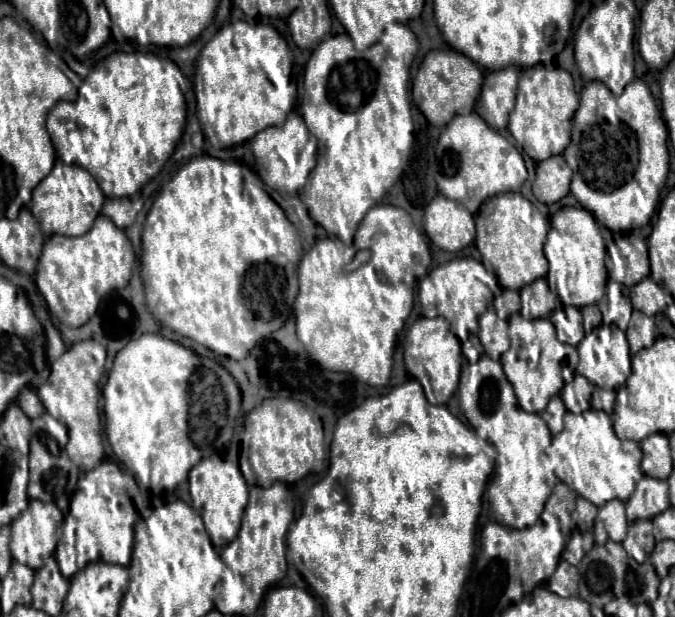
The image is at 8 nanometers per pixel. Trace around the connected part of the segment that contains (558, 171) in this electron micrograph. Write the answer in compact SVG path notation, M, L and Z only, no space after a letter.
M551 156L537 164L537 178L533 182L533 194L543 204L553 204L569 194L571 168L563 156Z

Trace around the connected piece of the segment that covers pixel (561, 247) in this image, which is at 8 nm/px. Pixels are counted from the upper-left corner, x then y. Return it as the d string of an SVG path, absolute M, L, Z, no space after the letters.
M565 206L565 208L561 208L561 210L559 210L559 212L557 212L557 214L555 214L553 218L551 218L551 230L549 230L549 234L547 234L547 242L545 242L545 244L547 244L547 252L545 252L545 256L547 256L547 261L549 265L549 269L545 278L549 288L557 293L559 299L561 298L560 301L564 306L577 306L577 308L583 308L583 306L589 306L589 304L597 304L597 302L599 302L599 300L601 300L601 298L605 296L605 284L607 284L608 281L614 280L621 284L625 282L625 276L627 276L627 260L625 260L625 256L621 254L619 246L615 244L615 234L625 234L625 233L612 232L605 227L598 225L598 222L595 220L594 216L591 216L591 212L587 212L585 208L575 208L575 206Z

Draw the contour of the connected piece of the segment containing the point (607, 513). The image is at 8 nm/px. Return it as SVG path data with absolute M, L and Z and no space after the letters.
M609 500L599 508L599 516L595 520L595 540L597 544L605 544L607 540L621 542L627 534L627 518L625 518L625 502Z

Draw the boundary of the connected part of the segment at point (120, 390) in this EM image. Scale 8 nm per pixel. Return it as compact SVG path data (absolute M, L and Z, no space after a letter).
M141 334L117 352L103 388L103 416L113 453L154 494L175 490L201 460L201 450L191 442L187 424L187 382L197 366L201 366L201 356L193 350L161 334Z

